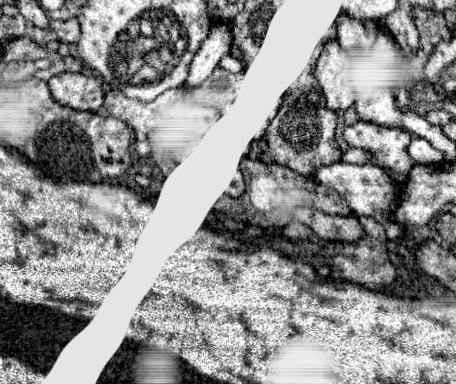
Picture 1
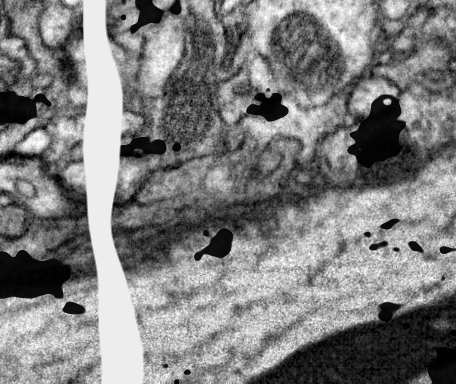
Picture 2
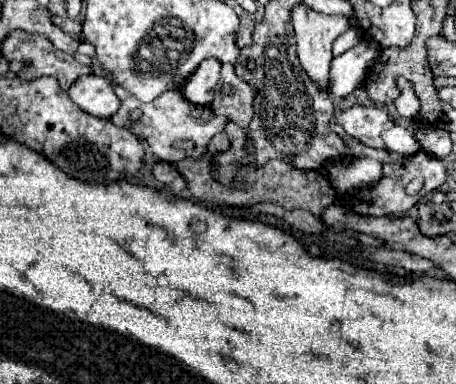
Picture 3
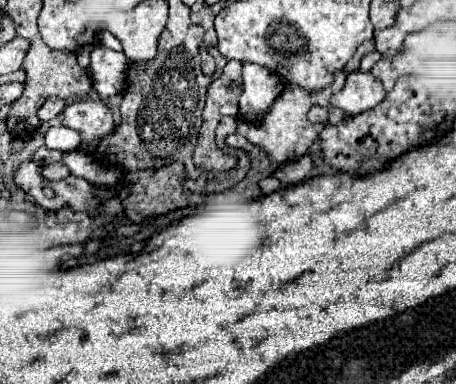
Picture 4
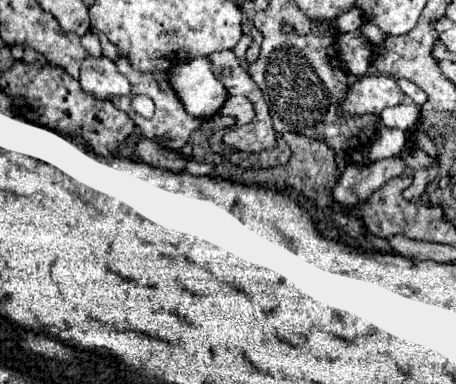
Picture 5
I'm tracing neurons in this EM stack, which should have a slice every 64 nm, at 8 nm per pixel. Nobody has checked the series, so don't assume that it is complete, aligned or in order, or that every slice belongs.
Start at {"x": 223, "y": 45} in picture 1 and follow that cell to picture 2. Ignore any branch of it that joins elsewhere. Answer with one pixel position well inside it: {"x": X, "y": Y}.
{"x": 258, "y": 70}

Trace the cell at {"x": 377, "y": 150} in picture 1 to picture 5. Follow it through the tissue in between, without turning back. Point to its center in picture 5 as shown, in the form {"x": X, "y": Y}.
{"x": 369, "y": 97}

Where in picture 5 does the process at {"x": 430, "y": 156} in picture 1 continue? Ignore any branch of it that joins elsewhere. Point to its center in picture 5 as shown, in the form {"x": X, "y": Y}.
{"x": 403, "y": 117}

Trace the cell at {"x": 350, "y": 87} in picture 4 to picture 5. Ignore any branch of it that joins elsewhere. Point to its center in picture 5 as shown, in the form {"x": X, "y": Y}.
{"x": 99, "y": 77}

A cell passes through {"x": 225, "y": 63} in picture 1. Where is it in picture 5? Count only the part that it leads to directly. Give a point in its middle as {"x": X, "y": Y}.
{"x": 173, "y": 17}

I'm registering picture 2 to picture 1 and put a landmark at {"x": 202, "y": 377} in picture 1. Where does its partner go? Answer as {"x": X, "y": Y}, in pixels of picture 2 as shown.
{"x": 274, "y": 371}

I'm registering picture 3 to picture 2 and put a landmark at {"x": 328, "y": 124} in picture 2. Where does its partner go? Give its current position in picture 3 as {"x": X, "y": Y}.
{"x": 140, "y": 125}

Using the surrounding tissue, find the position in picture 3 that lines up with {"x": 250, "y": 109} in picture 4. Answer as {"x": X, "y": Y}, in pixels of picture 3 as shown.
{"x": 205, "y": 109}

